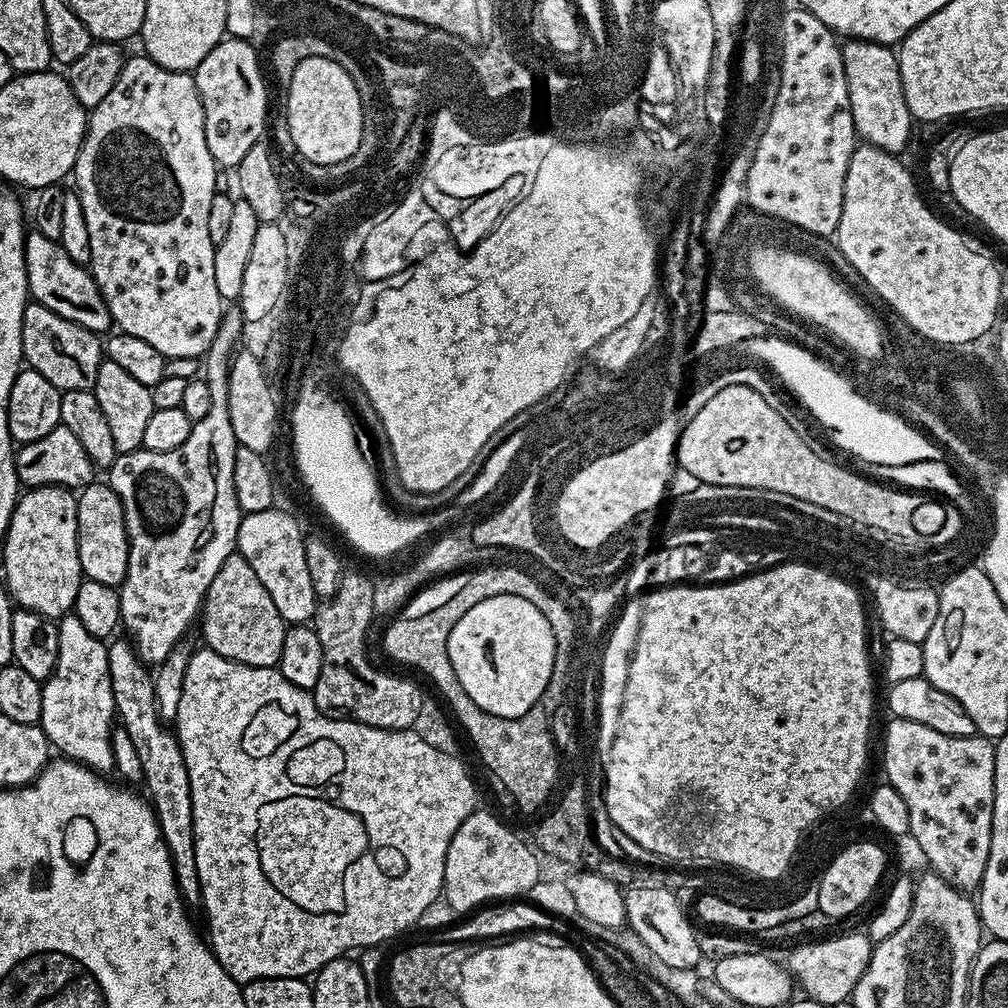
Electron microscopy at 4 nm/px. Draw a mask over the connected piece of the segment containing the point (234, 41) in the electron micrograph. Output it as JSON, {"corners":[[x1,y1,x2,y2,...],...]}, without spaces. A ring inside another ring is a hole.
{"corners":[[227,37,202,58,202,62,194,70,196,85,200,91,200,101,204,107,206,122,206,146,210,146,210,154,216,159,221,169,234,170,242,162,242,157,250,151,250,146,261,143,264,123,268,120,268,88,264,85,264,72,260,69,260,60,256,57,253,45,247,40]]}

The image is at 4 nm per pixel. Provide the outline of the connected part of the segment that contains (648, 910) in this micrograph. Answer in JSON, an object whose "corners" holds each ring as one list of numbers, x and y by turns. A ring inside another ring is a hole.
{"corners":[[630,888,624,892,624,916,630,932,638,937,644,944,645,949,655,959,661,960,671,968,685,970,692,968,702,960,700,947,696,941,697,929,692,929,692,924,688,921,688,916,684,913,682,905,676,901,677,893,670,888]]}

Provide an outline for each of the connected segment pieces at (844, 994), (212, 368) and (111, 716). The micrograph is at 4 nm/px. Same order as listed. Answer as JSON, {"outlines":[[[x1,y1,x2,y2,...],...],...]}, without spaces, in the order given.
{"outlines":[[[863,931,860,932,848,932,845,936,820,940,817,944,804,944,789,954,786,967,792,973,795,983,804,987,805,997,826,1006,840,1004,843,1000,845,1003,851,997,854,986,858,986,858,980,868,969,874,947,873,941]],[[225,311,218,334,214,334,214,342,202,360,202,379,210,386,212,405,206,418,193,423,190,438,186,438,178,450,151,452,141,447,135,452,119,453,106,472,107,484,120,499,128,535,128,565,124,580,118,586,120,622,123,631,128,631,126,636,136,655,148,666,159,666,170,650,187,637,184,635,197,619,206,590,210,590,210,582,214,582,214,574,218,574,222,562,237,551,236,535,242,513,234,494,234,454,238,445,234,426,230,426,228,366,244,331,246,325,239,311]],[[75,614,61,616,58,620,58,666,50,674,50,678,42,684,42,718,40,727,48,736,49,745,56,748,61,757,76,760,91,768,93,772,108,774,114,768,112,753,112,730,117,719,114,690,110,682,110,662,108,661,108,644,99,640,82,622,78,622]]]}

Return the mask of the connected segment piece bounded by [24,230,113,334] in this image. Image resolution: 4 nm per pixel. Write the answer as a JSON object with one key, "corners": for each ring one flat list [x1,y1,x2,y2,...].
{"corners":[[35,230,29,231,24,237,24,257,28,294,35,303,97,334,107,333,113,327,112,315,98,290,96,279,85,265,74,262,74,258,66,254,59,240,46,238,46,234]]}

